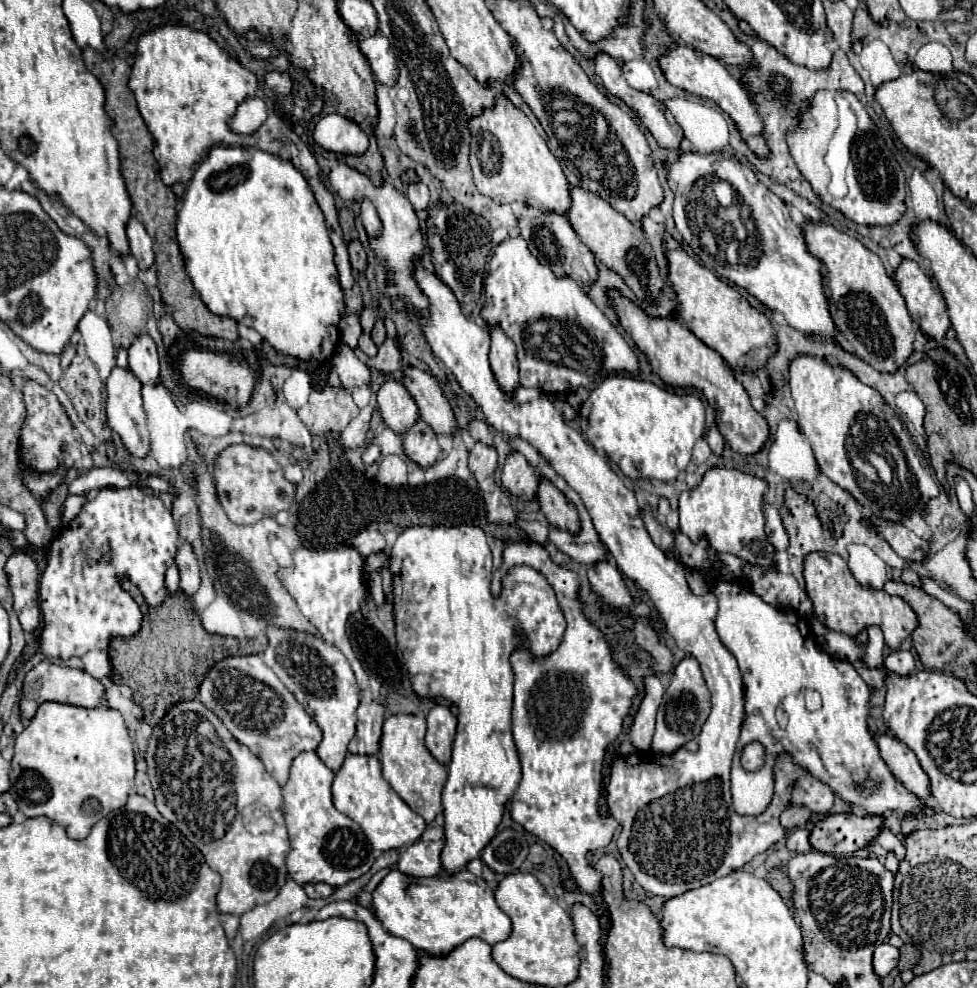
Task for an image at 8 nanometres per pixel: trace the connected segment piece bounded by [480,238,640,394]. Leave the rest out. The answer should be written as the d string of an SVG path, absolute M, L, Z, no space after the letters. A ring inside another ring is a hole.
M508 238L494 248L494 254L490 260L490 270L484 278L484 294L486 294L486 300L484 300L480 316L488 328L500 326L504 330L504 334L516 344L522 386L538 388L546 394L570 392L570 390L578 390L580 386L590 386L590 376L594 378L596 374L604 374L604 368L608 372L624 370L624 372L632 372L632 374L640 370L640 362L638 362L636 354L632 352L632 348L628 346L628 342L610 324L610 320L604 316L604 312L596 308L596 304L588 298L588 294L574 280L556 278L548 266L542 266L530 254L530 250L522 238ZM538 320L542 320L542 324L546 326L548 332L542 336L528 336L530 326L536 324Z

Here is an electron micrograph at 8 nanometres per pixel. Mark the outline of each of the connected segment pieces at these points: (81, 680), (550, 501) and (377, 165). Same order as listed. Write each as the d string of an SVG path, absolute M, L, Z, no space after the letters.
M40 662L24 678L22 700L20 700L20 718L22 718L22 722L28 722L36 714L36 708L42 702L62 702L62 704L70 704L70 706L96 708L102 700L102 694L104 694L102 684L96 678L92 678L90 674L86 674L82 670L74 670L74 668L62 668L62 666L56 666L50 662Z
M542 478L538 486L538 502L548 524L570 534L578 534L580 518L576 506L570 500L566 500L566 496L546 478Z
M370 146L364 156L360 156L360 162L358 164L352 164L352 168L364 172L370 176L370 180L380 186L382 184L382 156L378 152L376 146Z

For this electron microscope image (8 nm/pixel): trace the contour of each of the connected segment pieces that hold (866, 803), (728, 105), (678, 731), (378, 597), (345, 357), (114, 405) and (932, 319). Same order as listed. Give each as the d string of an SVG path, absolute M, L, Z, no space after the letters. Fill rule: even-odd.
M720 578L712 580L718 598L716 630L722 644L730 648L740 664L746 694L746 720L732 762L734 810L738 814L760 814L766 810L774 790L774 758L786 750L796 764L828 784L844 802L860 806L868 814L884 816L886 812L896 810L902 816L932 816L934 806L910 794L880 758L878 746L866 724L870 690L854 666L820 652L804 616L772 608L736 582ZM804 690L816 690L822 696L820 710L808 712L804 708ZM778 704L782 704L782 710L788 716L786 722L776 718ZM750 742L760 742L766 752L764 766L754 772L744 770L740 764L740 754Z
M678 44L676 50L668 52L666 56L660 58L660 66L668 78L668 82L676 88L682 88L686 90L688 94L694 94L694 96L700 96L700 98L706 98L706 100L712 100L716 102L734 122L736 130L740 132L742 140L748 144L748 148L758 156L758 158L768 158L770 156L770 148L768 148L768 142L766 138L762 136L764 134L764 126L762 126L762 120L754 108L754 100L750 98L750 94L742 88L742 84L726 70L726 66L722 62L718 62L716 58L712 56L706 56L686 44Z
M684 658L674 668L672 682L662 696L662 704L658 708L658 720L656 720L656 734L652 740L652 750L658 754L676 752L688 740L694 740L700 734L702 724L706 722L708 714L710 714L710 692L702 678L702 670L694 658Z
M372 572L370 574L370 594L372 594L372 600L376 606L382 606L384 602L384 592L382 592L382 578L378 572Z
M340 344L336 356L332 358L332 366L338 372L344 390L348 392L352 392L356 386L370 382L370 368L362 360L358 360L346 344Z
M114 366L110 378L106 378L106 416L108 426L120 434L126 450L132 456L146 456L150 450L150 438L146 428L146 412L142 406L142 382L138 382L128 368Z
M904 260L896 270L896 284L906 300L908 312L922 332L936 342L942 342L948 328L948 306L942 294L932 286L930 278L912 260Z

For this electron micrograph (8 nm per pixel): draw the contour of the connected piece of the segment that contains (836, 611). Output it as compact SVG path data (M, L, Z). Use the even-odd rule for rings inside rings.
M826 552L808 554L804 558L804 580L806 580L808 598L812 600L814 606L814 614L830 630L856 638L862 630L868 630L870 626L878 626L884 632L886 646L890 650L898 650L900 644L908 640L912 632L918 628L918 618L914 610L902 598L890 596L882 590L862 588L850 574L846 560L842 560L838 554L826 554Z

